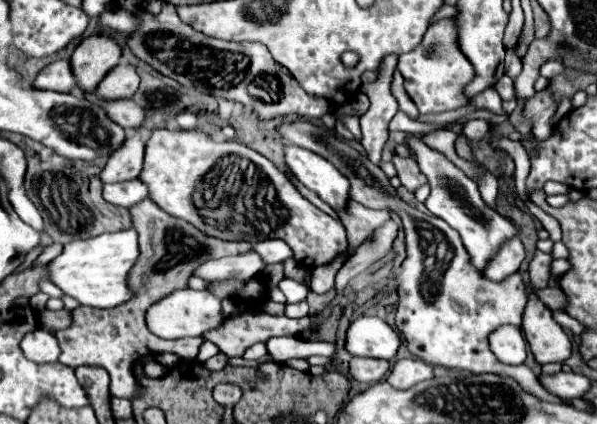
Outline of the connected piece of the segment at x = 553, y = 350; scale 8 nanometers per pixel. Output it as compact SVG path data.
M528 285L526 289L528 289L528 303L522 313L522 329L526 341L538 363L542 365L550 361L562 363L564 359L570 357L570 339L556 323L552 311L534 293L534 287Z

